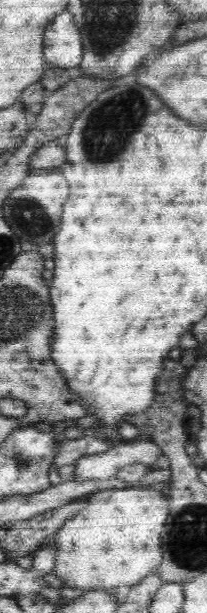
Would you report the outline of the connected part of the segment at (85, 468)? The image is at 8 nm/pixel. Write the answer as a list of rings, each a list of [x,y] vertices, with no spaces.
[[[142,437],[135,441],[124,441],[103,453],[85,455],[77,459],[73,480],[89,482],[90,480],[111,480],[117,473],[130,464],[144,464],[151,467],[157,463],[162,451],[154,441]]]

